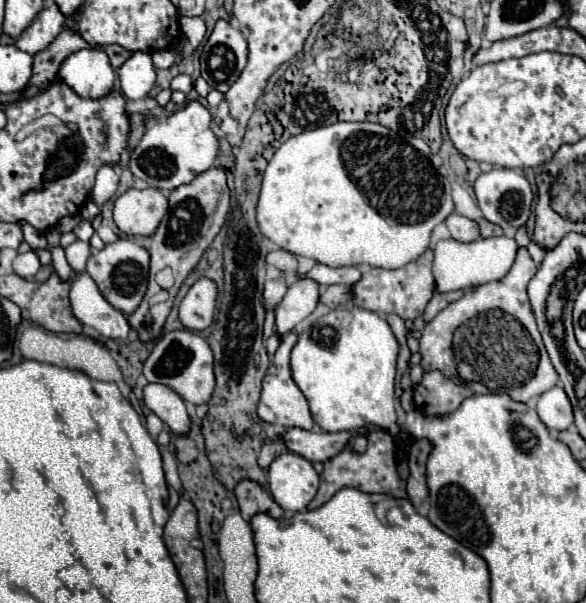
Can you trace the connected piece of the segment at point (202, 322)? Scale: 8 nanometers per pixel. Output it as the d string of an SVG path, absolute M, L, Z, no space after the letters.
M198 279L180 303L180 321L186 329L202 331L212 325L216 311L216 285L210 279Z

